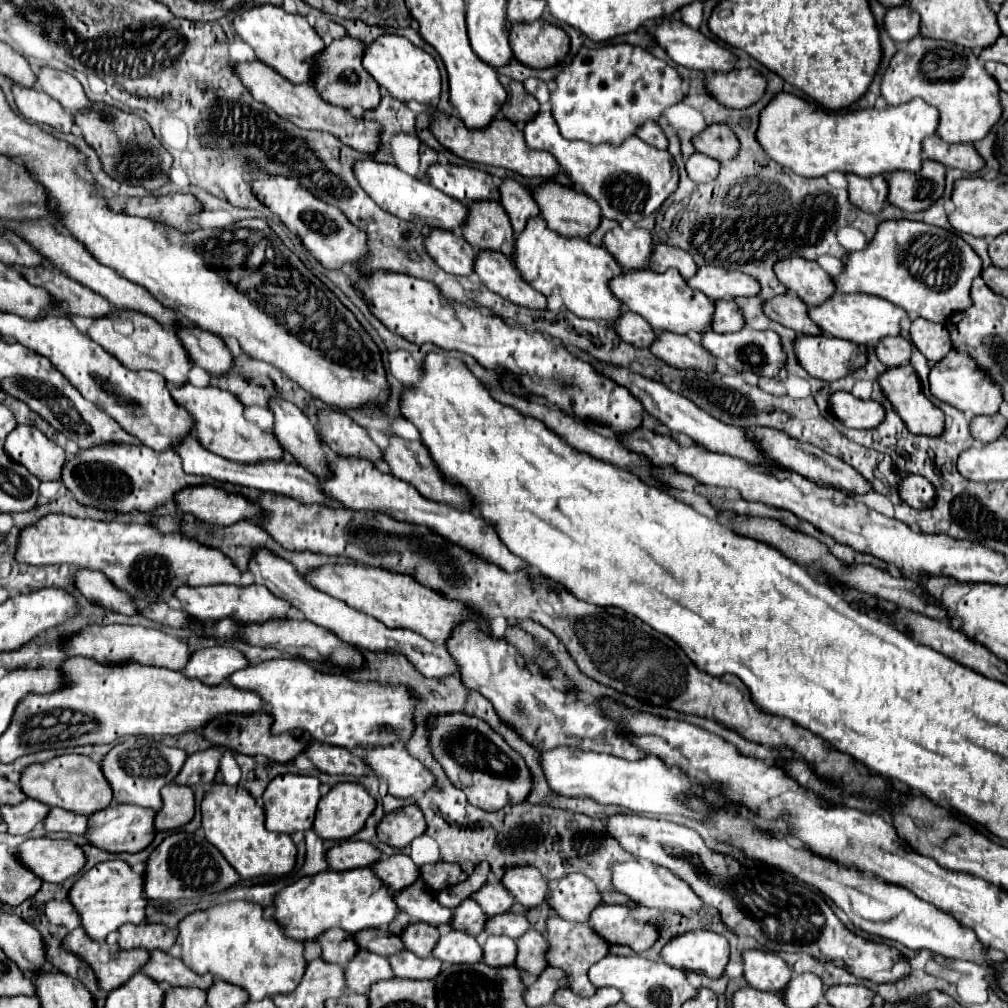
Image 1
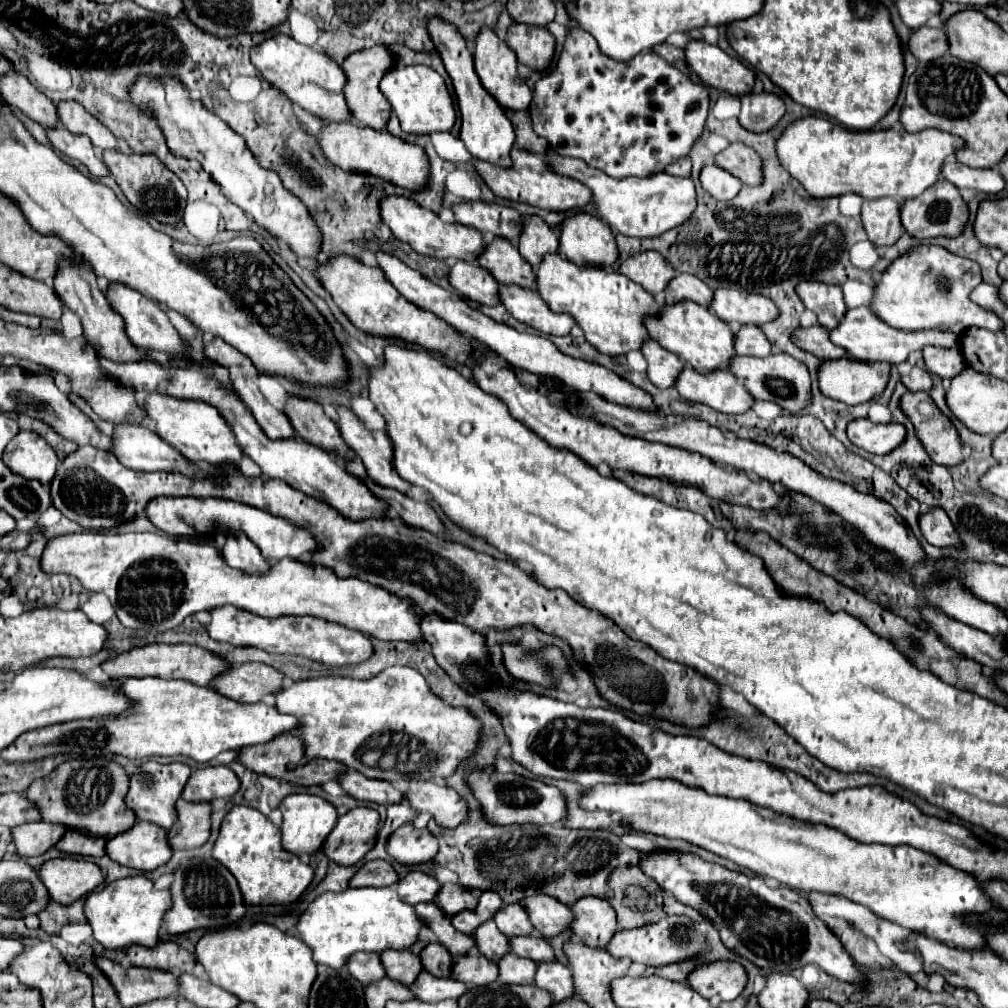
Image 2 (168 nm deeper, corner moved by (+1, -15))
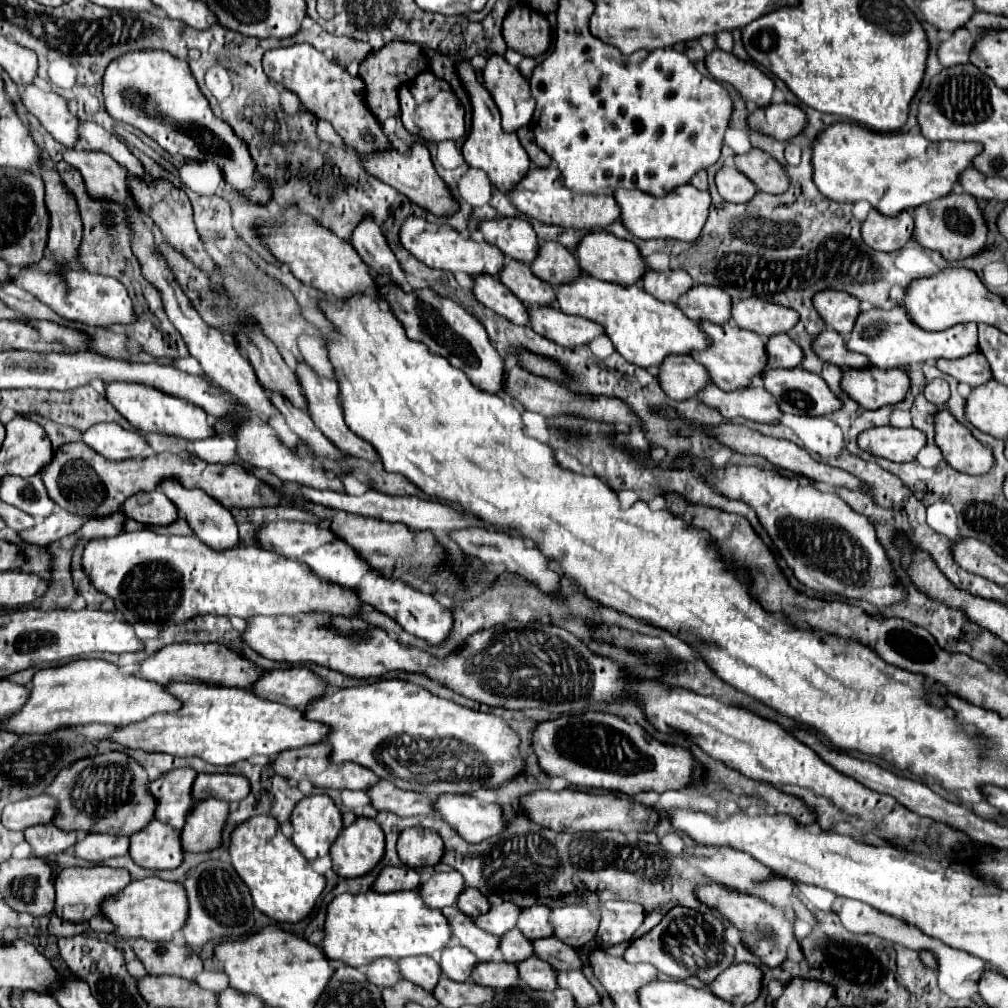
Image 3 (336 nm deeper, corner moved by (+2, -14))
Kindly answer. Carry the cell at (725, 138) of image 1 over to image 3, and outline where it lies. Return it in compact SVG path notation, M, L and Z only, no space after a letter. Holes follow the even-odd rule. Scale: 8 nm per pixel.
M753 148L747 154L735 156L735 166L757 186L761 192L783 194L789 188L789 178L783 166L767 152Z

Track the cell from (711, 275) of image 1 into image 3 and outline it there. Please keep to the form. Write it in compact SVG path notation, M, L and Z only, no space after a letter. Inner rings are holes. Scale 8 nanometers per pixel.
M759 298L733 302L731 314L739 328L757 332L759 336L765 338L771 338L775 334L785 334L795 326L795 322L799 322L799 314L795 310L763 302Z

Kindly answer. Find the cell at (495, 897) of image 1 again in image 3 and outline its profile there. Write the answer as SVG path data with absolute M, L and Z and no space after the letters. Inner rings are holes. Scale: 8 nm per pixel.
M535 904L531 908L525 908L523 914L519 916L517 928L529 938L529 940L539 940L551 936L551 920L549 920L549 906L545 904Z

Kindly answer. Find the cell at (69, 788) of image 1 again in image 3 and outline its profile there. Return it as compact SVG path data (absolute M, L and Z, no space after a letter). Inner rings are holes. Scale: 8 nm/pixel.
M125 752L83 758L63 768L47 788L47 794L59 800L59 816L55 816L53 824L61 830L131 836L155 818L157 802L147 790L147 782L145 768Z

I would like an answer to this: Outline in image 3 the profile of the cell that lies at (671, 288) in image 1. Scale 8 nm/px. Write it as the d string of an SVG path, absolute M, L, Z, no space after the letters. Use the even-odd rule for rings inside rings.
M701 322L703 330L711 338L713 346L709 350L703 350L701 354L693 354L697 362L701 362L709 374L715 386L721 390L741 390L751 386L751 380L755 376L761 376L763 370L767 370L767 350L765 350L765 338L759 338L759 334L741 330L733 322L727 324L711 324L711 322Z

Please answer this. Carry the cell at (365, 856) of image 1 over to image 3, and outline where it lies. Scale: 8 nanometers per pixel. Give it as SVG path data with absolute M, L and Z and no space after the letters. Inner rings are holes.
M389 866L383 868L379 878L375 880L375 890L377 892L399 892L399 890L417 890L421 886L421 876L417 870L409 866Z

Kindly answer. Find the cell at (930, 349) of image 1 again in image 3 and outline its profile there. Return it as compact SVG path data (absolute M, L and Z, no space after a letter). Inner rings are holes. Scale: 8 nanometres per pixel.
M981 352L957 358L957 360L939 360L937 368L943 374L953 376L957 382L965 382L971 388L977 388L979 384L985 384L987 380L993 378L991 368Z

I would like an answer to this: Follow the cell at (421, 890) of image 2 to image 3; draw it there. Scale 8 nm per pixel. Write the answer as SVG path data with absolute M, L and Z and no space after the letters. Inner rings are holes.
M439 872L419 886L419 894L431 908L455 906L459 894L465 890L465 880L459 872Z

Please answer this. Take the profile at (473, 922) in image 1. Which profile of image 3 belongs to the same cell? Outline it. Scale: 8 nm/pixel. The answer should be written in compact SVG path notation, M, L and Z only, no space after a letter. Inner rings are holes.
M517 928L511 930L511 932L507 932L507 934L503 936L501 948L503 948L505 960L507 960L507 962L515 962L515 964L519 964L519 962L535 956L533 942L531 942L529 938L525 938Z

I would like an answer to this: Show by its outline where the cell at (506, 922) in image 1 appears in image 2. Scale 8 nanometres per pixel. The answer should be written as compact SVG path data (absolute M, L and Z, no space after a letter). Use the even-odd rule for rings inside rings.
M538 935L512 937L512 953L520 957L528 957L532 961L552 961L554 959L552 947L546 943L544 937L538 937Z

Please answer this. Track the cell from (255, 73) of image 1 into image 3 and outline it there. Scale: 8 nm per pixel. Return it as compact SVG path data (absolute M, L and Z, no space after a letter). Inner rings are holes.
M417 142L411 146L411 156L405 156L401 152L397 152L395 148L391 150L385 150L385 152L375 152L371 154L371 158L363 160L365 168L369 174L373 174L375 178L379 178L381 182L393 186L397 192L405 194L413 204L429 210L431 214L439 216L439 218L445 218L445 216L451 216L457 212L459 204L455 200L455 196L451 194L449 186L443 182L443 178L435 172L435 166L431 162L431 156L429 156L429 150L425 148L423 142Z

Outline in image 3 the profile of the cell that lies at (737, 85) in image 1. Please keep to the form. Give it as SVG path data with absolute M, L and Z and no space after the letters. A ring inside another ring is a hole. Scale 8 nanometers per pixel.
M771 104L767 106L767 110L753 110L749 116L749 126L777 140L791 140L807 126L807 116L801 108L793 104Z

